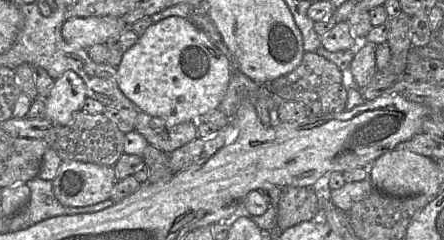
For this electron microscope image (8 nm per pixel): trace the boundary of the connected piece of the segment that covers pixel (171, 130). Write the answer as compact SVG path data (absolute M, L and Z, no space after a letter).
M139 112L135 131L143 135L149 144L168 154L198 137L194 121L169 124L145 112Z

